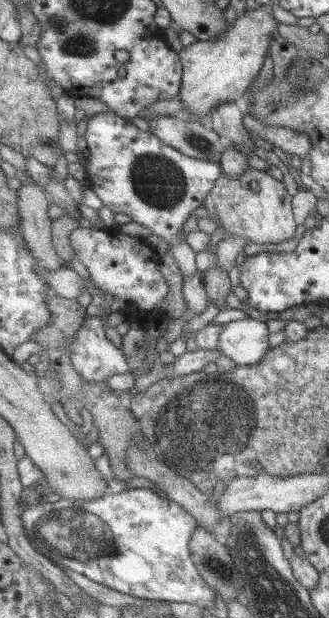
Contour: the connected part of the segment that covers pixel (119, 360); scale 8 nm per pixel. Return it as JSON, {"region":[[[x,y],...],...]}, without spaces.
{"region":[[[87,316],[83,328],[69,344],[73,364],[87,382],[106,382],[110,377],[131,371],[121,347],[108,339],[100,316]]]}

